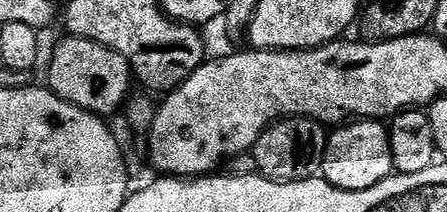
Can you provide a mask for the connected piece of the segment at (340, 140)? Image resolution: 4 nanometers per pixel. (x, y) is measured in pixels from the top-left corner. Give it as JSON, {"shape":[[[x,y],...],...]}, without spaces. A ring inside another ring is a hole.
{"shape":[[[358,119],[346,122],[334,131],[337,132],[334,135],[332,132],[325,144],[325,160],[320,169],[320,174],[328,183],[344,191],[358,191],[359,189],[371,189],[371,185],[379,185],[379,181],[394,174],[389,127],[384,122],[376,119]]]}

